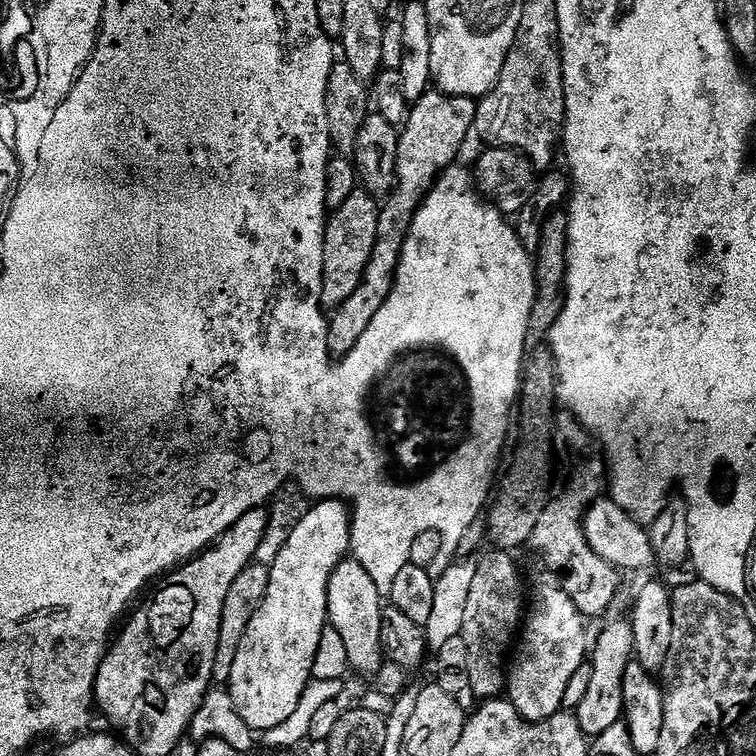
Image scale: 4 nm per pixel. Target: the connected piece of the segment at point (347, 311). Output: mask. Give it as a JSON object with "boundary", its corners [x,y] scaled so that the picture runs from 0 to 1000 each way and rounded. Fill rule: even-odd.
{"boundary":[[[581,119],[562,122],[558,131],[544,139],[540,156],[528,171],[524,246],[519,250],[517,259],[512,261],[500,288],[500,315],[495,320],[495,336],[489,336],[489,347],[484,347],[484,357],[479,362],[479,373],[474,373],[474,384],[468,384],[468,389],[458,394],[454,405],[438,414],[434,426],[434,464],[440,472],[448,474],[471,460],[474,447],[484,442],[500,410],[505,410],[511,394],[516,394],[516,384],[524,370],[529,337],[545,291],[561,270],[578,234],[604,216],[603,205],[612,198],[619,175],[622,180],[627,169],[630,140],[631,134],[626,128],[591,127]]]}

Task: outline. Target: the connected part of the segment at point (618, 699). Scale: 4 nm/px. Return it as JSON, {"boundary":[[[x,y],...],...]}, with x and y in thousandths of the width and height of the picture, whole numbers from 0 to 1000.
{"boundary":[[[829,819],[815,820],[804,825],[794,836],[794,843],[787,843],[780,857],[780,907],[775,913],[775,923],[762,938],[759,946],[767,956],[767,963],[774,974],[787,976],[796,972],[807,960],[821,956],[825,946],[825,925],[823,923],[823,902],[828,897],[828,881],[837,877],[839,839],[836,827]]]}

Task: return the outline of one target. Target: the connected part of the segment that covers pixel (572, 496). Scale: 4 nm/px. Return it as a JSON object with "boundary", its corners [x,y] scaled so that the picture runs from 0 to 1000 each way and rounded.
{"boundary":[[[762,624],[751,635],[746,651],[729,657],[720,672],[717,685],[712,685],[712,696],[706,696],[706,706],[701,716],[720,734],[725,751],[737,762],[739,776],[774,812],[799,810],[815,794],[815,782],[820,778],[821,758],[798,742],[780,725],[772,705],[774,677],[791,660],[787,646],[788,635],[778,624]]]}

